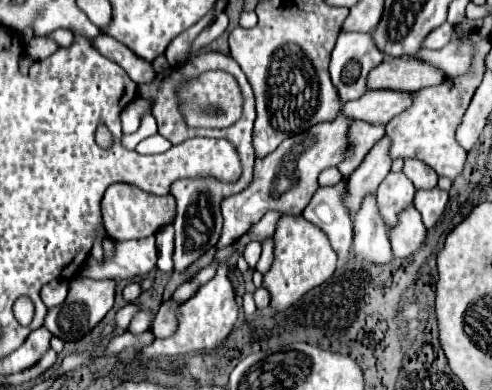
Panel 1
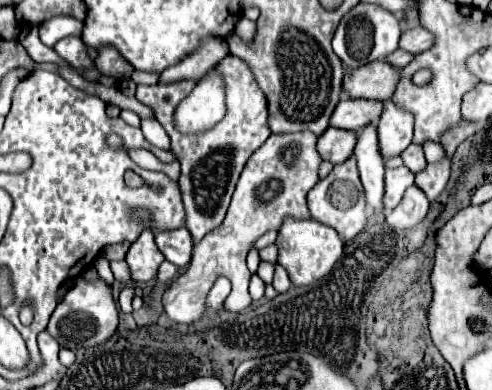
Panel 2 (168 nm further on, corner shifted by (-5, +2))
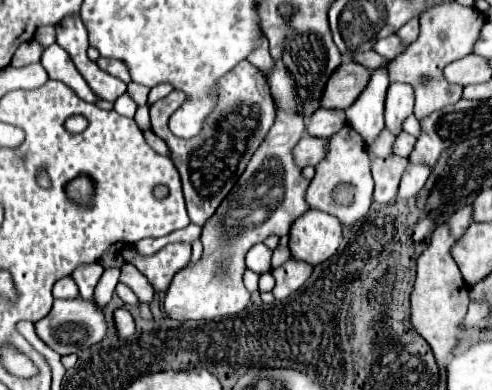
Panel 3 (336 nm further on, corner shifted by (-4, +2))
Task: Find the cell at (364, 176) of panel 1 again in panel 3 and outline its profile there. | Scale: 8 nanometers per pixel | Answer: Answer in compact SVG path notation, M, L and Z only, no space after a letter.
M392 82L388 86L386 96L386 128L392 134L398 134L402 130L402 122L406 116L414 112L414 90L410 84Z

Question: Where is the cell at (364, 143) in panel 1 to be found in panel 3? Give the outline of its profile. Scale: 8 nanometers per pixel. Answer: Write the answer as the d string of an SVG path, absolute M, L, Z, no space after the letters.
M302 136L302 140L292 150L292 158L298 168L316 166L324 154L326 154L326 138L316 136Z

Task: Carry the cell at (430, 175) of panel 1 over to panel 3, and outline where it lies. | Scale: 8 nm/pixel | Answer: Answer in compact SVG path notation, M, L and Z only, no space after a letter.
M402 130L400 134L396 134L396 140L392 144L392 152L398 154L398 156L402 156L402 158L408 158L410 152L412 152L412 148L414 148L414 140L416 140L414 136L410 136L410 134L406 134Z

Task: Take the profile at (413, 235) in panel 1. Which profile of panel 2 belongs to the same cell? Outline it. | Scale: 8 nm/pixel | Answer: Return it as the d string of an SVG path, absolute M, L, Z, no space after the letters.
M409 188L401 200L401 204L385 218L387 226L395 234L403 234L411 228L415 228L429 212L429 200L419 192L419 188Z

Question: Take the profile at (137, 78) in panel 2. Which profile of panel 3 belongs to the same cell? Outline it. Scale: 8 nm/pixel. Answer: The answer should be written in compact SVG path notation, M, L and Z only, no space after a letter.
M130 82L130 84L128 84L128 96L138 104L138 108L140 108L140 106L146 106L148 92L150 92L150 88L146 88L146 86L142 86L142 84L136 84L136 82Z

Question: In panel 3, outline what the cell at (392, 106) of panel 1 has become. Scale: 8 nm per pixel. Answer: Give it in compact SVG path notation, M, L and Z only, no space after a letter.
M316 110L306 122L306 134L316 138L328 138L338 132L338 126L346 124L346 116L342 110Z

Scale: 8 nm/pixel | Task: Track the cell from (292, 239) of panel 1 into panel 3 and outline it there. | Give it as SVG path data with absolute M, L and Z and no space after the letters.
M310 208L292 222L290 252L296 260L318 266L336 252L340 236L342 224L336 216Z

